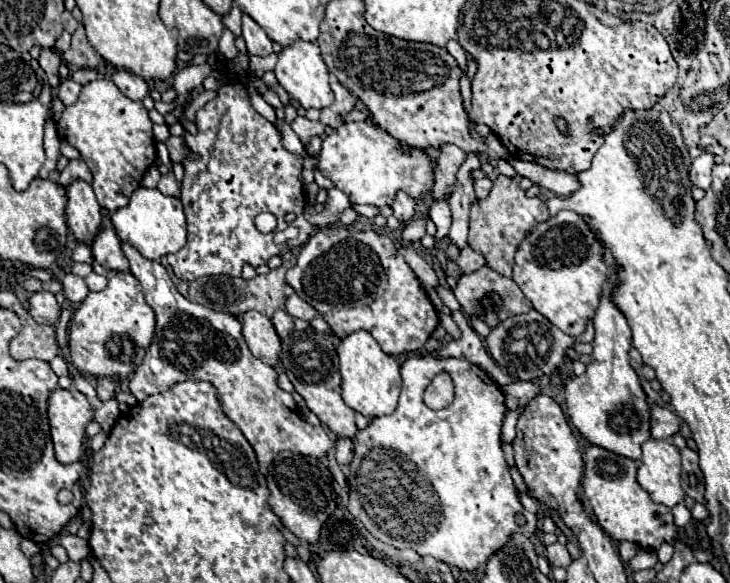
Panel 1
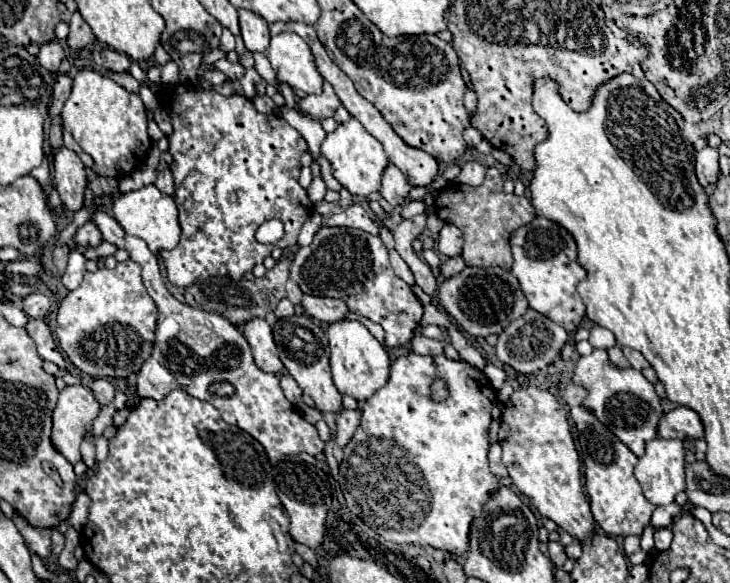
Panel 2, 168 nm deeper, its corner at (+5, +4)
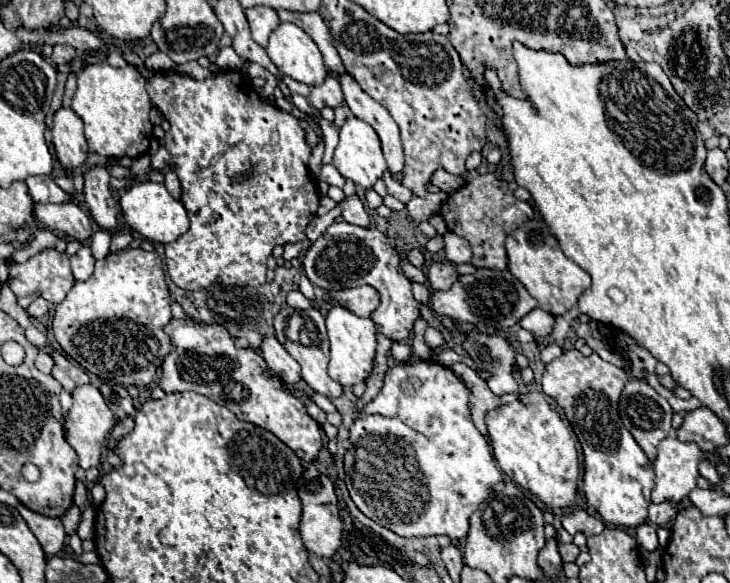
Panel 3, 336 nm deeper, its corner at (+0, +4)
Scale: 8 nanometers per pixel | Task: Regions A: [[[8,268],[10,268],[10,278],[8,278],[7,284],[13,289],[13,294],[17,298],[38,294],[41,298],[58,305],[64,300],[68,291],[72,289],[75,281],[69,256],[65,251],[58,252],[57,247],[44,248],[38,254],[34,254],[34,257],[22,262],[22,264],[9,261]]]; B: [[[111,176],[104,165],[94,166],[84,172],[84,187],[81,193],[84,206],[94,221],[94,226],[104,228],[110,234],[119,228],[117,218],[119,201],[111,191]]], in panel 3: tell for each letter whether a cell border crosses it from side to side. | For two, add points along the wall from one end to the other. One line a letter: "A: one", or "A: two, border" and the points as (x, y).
A: one
B: one

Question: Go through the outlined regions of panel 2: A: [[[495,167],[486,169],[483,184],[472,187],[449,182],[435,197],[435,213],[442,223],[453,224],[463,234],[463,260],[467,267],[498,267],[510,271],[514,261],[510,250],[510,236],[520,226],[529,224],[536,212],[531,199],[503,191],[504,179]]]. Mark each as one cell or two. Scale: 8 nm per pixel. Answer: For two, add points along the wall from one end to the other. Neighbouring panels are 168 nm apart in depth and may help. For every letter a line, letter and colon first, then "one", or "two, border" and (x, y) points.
A: one

